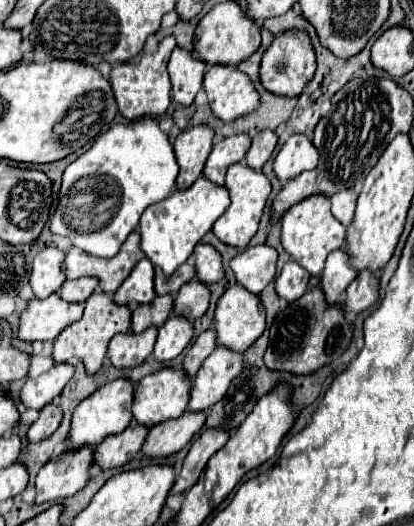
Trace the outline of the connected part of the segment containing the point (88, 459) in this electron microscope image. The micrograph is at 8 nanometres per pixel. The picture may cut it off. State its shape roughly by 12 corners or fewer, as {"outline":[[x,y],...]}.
{"outline":[[94,449],[66,451],[36,475],[36,499],[64,499],[86,487]]}

